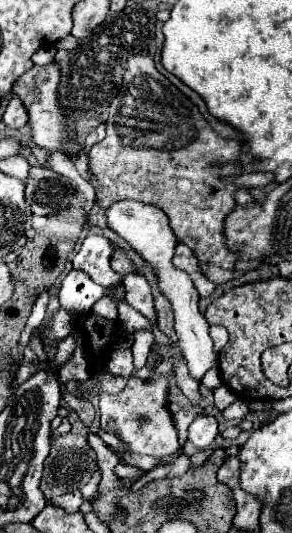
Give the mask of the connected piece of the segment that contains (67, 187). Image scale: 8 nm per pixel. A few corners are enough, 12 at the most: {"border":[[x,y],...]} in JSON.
{"border":[[32,167],[26,201],[34,215],[66,209],[70,179]]}

